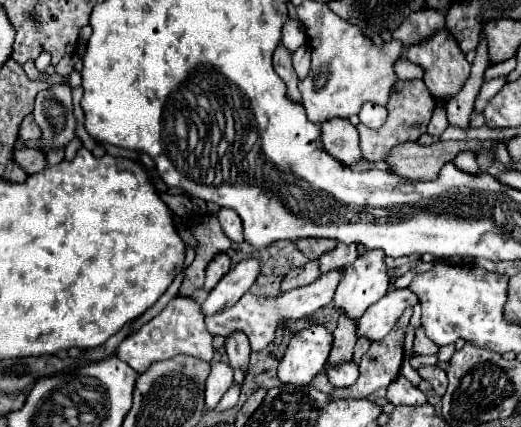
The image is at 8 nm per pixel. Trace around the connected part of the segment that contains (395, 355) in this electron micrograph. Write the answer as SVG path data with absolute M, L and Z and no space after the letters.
M407 309L385 339L371 343L369 351L363 355L359 363L361 377L357 379L357 383L345 389L333 389L331 393L333 399L349 399L349 397L363 399L379 389L387 389L389 383L393 383L399 377L403 355L405 355L403 337L405 337L411 313L413 311Z

